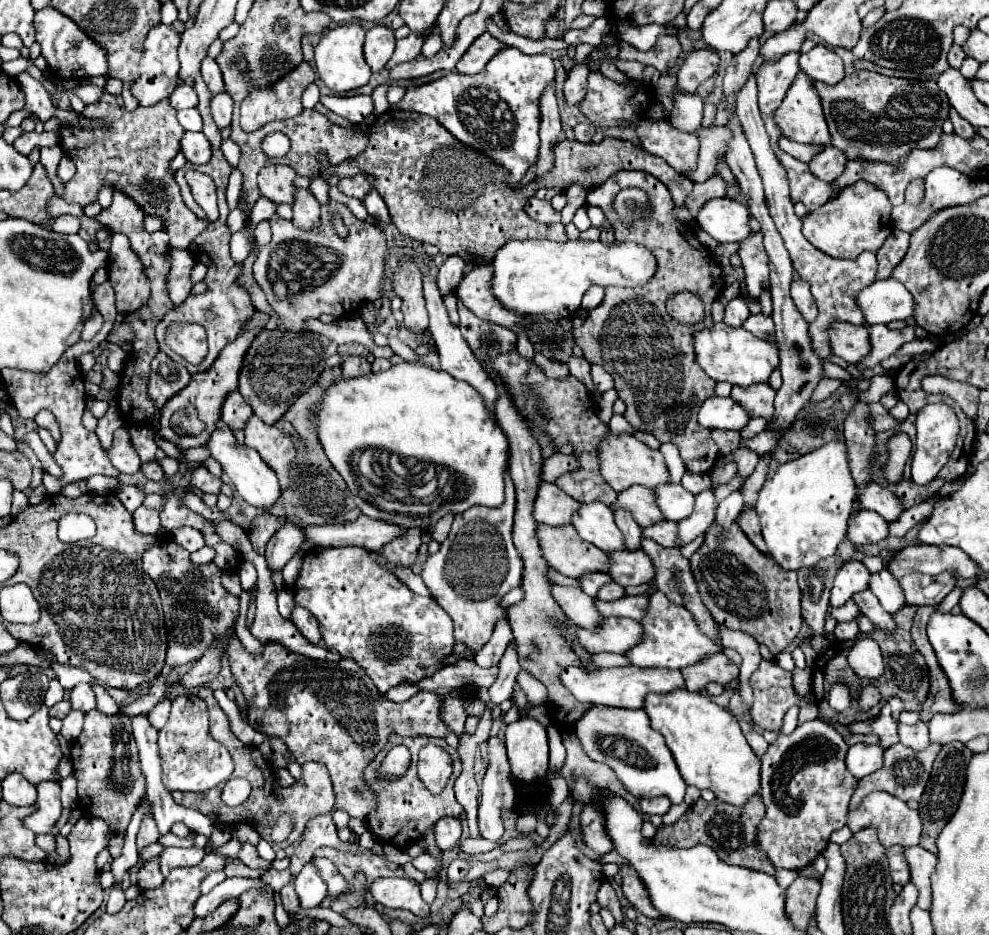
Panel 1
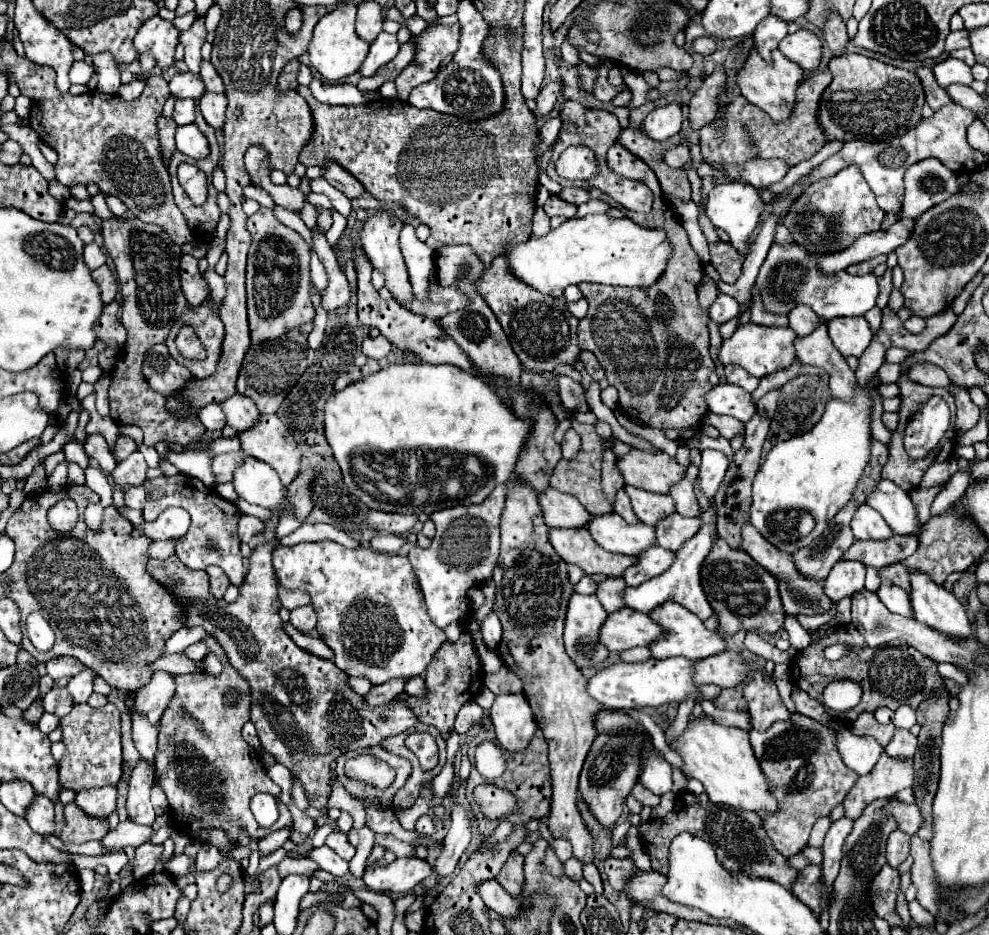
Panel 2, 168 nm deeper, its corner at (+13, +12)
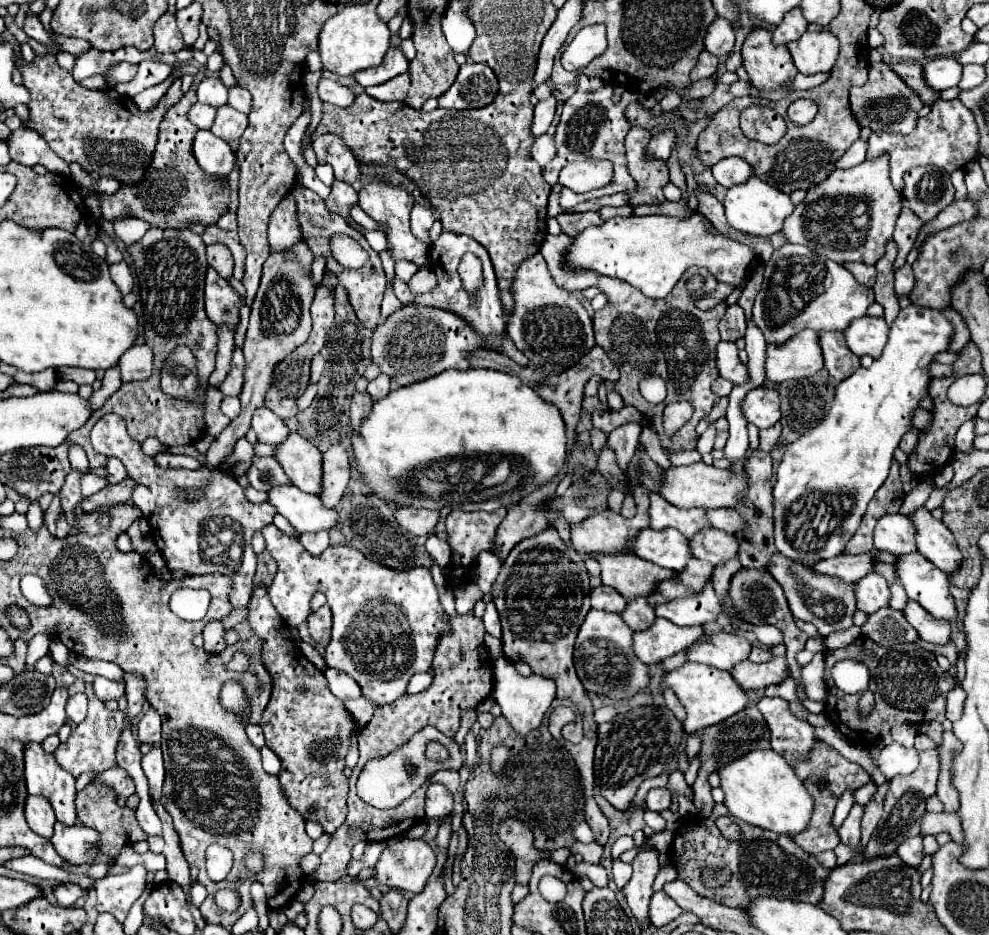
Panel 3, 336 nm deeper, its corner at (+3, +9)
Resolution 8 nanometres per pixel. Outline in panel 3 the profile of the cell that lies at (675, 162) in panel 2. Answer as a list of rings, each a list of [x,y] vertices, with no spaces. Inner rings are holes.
[[[733,156],[733,158],[725,158],[725,160],[717,162],[713,166],[713,176],[721,186],[733,188],[737,184],[745,184],[751,176],[755,176],[755,170],[745,160]]]

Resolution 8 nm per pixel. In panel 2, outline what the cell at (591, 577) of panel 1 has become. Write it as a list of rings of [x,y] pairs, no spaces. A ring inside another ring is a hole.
[[[585,575],[585,577],[575,585],[575,591],[581,593],[581,595],[595,595],[595,593],[597,593],[597,583],[595,583],[589,575]]]

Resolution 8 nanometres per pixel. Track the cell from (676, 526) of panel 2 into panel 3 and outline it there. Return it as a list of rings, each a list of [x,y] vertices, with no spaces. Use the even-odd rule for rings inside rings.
[[[703,528],[699,530],[691,542],[689,542],[691,554],[699,560],[707,560],[713,566],[729,560],[729,558],[737,558],[737,544],[735,544],[735,536],[727,534],[723,530],[717,528]]]

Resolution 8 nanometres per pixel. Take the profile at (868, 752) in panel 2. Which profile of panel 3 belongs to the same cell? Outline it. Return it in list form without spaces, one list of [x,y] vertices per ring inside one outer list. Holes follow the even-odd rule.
[[[891,742],[885,748],[881,748],[879,760],[877,760],[877,766],[885,778],[893,778],[897,774],[911,772],[917,768],[917,764],[919,762],[917,762],[915,748],[903,748],[897,742]]]

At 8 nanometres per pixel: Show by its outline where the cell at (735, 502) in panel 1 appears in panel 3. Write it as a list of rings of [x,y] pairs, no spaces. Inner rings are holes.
[[[707,580],[699,594],[657,604],[655,614],[679,626],[699,626],[699,624],[703,626],[703,624],[715,622],[717,616],[721,614],[721,604],[713,590],[713,580]]]

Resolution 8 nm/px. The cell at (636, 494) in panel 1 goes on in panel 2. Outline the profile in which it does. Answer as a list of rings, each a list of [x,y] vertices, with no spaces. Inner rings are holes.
[[[625,487],[633,511],[639,517],[641,523],[647,525],[657,525],[657,521],[665,519],[667,515],[675,513],[675,501],[669,495],[659,495],[659,493],[647,493],[637,487]]]

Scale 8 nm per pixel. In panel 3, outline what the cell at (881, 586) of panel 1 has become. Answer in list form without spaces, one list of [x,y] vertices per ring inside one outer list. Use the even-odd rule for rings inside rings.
[[[907,600],[907,606],[903,608],[903,616],[927,642],[945,644],[951,636],[951,626],[945,620],[935,620],[929,612],[923,612],[919,602],[915,600]]]

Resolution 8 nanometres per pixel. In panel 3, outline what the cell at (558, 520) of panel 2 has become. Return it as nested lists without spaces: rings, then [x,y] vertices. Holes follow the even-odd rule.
[[[635,486],[635,504],[637,504],[637,514],[631,519],[623,518],[618,513],[608,509],[603,512],[593,512],[585,520],[571,524],[571,546],[581,552],[581,554],[593,554],[593,552],[625,552],[627,538],[633,536],[639,528],[649,526],[647,520],[647,504],[649,504],[649,490],[645,486]]]

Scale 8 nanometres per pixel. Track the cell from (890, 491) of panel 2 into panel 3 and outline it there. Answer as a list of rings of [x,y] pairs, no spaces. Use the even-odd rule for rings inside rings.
[[[917,508],[911,514],[907,514],[907,518],[915,526],[917,552],[931,560],[945,574],[955,572],[961,560],[961,552],[947,526],[941,520],[933,518],[927,508]]]

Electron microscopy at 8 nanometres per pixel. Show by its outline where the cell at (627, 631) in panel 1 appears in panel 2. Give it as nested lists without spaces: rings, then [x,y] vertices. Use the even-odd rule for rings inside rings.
[[[625,607],[609,615],[599,641],[609,651],[627,651],[633,647],[649,647],[661,637],[665,637],[665,629],[661,625],[657,625],[649,615]]]

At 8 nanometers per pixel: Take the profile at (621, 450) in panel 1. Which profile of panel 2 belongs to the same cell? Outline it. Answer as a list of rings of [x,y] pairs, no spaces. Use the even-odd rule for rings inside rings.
[[[631,449],[617,461],[619,471],[625,477],[625,485],[633,485],[651,493],[671,493],[671,487],[685,475],[685,467],[667,453],[645,453]]]

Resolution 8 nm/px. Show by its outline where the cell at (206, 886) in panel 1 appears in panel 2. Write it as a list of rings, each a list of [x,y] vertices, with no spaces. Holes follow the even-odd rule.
[[[187,855],[171,857],[171,861],[165,865],[165,873],[169,873],[169,875],[187,875],[189,865],[191,865],[191,859]]]

